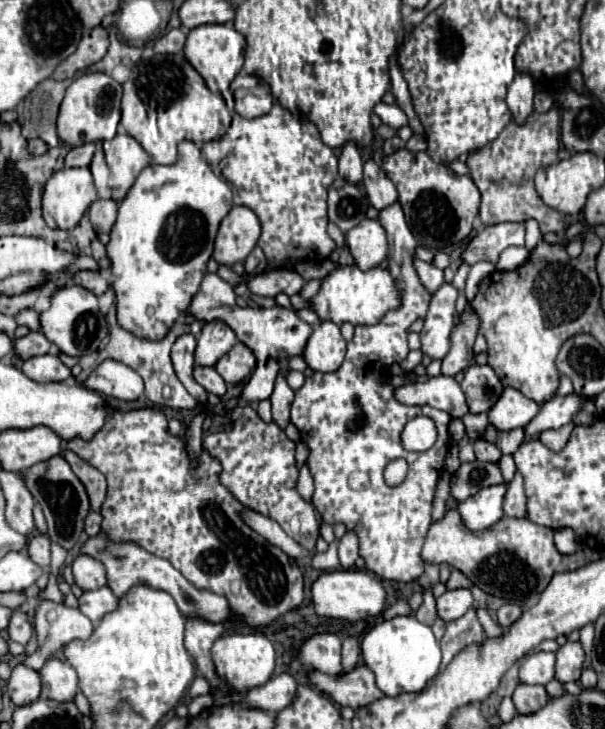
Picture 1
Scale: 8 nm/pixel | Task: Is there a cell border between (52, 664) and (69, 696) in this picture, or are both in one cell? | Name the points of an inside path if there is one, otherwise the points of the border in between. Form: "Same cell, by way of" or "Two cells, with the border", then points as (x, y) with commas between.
Same cell, by way of (57, 680)

